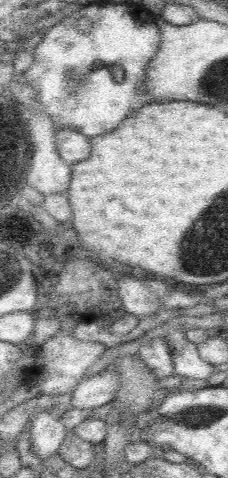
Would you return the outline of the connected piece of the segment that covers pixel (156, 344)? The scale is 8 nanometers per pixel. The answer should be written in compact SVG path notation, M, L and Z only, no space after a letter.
M162 337L144 338L138 351L138 357L163 380L175 375L172 356L167 347L168 344Z

